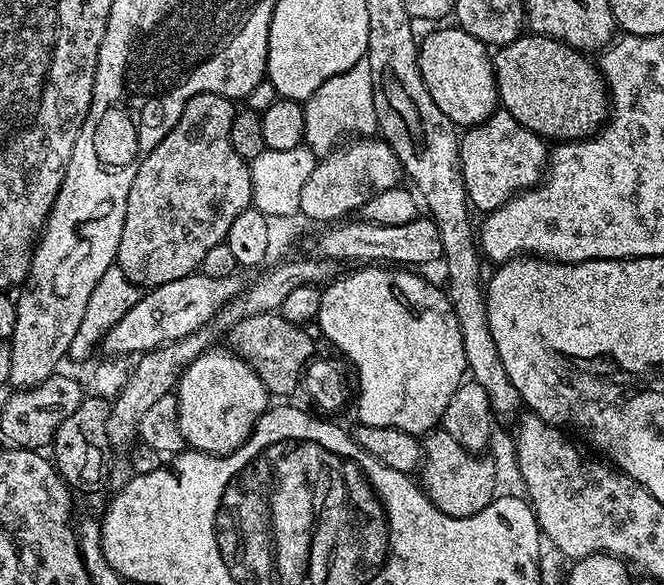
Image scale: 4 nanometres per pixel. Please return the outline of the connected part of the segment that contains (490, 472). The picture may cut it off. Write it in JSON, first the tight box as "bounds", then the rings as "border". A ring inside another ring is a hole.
{"bounds":[418,430,497,518],"border":[[[433,430],[427,433],[423,437],[422,447],[424,458],[418,473],[418,480],[424,493],[430,498],[430,502],[434,502],[434,506],[442,510],[442,514],[450,514],[454,518],[466,518],[470,514],[478,514],[478,510],[485,508],[497,495],[496,468],[487,460],[487,455],[467,452],[462,442],[457,442],[453,436],[443,430]]]}

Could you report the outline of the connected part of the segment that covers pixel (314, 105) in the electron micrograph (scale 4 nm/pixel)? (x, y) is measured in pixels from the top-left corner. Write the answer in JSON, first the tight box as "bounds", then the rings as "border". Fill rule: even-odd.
{"bounds":[304,59,378,156],"border":[[[362,59],[356,63],[356,67],[327,79],[310,99],[305,101],[304,117],[306,118],[304,141],[317,156],[328,155],[346,137],[371,137],[378,127],[371,70],[367,59]]]}

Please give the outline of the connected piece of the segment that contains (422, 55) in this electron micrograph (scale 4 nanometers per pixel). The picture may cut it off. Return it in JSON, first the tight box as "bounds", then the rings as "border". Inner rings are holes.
{"bounds":[419,26,498,126],"border":[[[458,26],[440,28],[419,41],[419,60],[422,78],[434,103],[456,126],[481,124],[498,108],[496,69],[489,45],[466,34]]]}

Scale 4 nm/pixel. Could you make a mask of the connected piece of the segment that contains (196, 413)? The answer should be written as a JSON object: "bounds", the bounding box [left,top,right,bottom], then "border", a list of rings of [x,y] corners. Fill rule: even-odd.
{"bounds":[174,350,270,456],"border":[[[231,350],[216,351],[206,351],[188,364],[174,395],[185,445],[211,456],[229,456],[252,437],[256,423],[270,407],[270,393],[242,357]]]}

